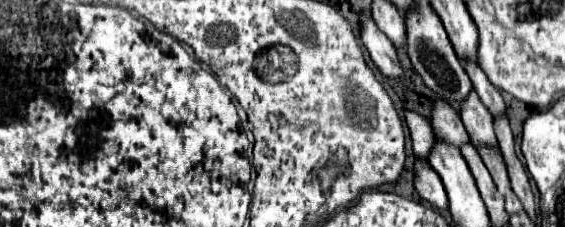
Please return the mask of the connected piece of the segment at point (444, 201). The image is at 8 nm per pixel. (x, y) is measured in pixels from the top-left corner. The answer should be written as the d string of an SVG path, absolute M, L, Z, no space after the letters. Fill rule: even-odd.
M416 158L416 164L414 164L414 188L434 208L440 208L440 210L448 208L448 196L440 176L430 168L428 162L420 158Z

